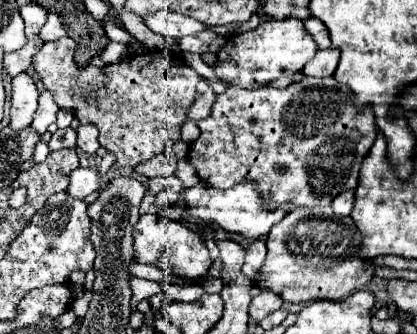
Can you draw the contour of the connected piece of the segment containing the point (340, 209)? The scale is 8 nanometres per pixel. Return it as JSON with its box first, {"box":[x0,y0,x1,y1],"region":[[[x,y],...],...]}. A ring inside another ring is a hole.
{"box":[332,191,354,217],"region":[[[348,191],[348,193],[340,193],[340,197],[336,197],[332,201],[332,209],[334,209],[334,215],[336,217],[346,217],[350,215],[354,207],[354,191]]]}

